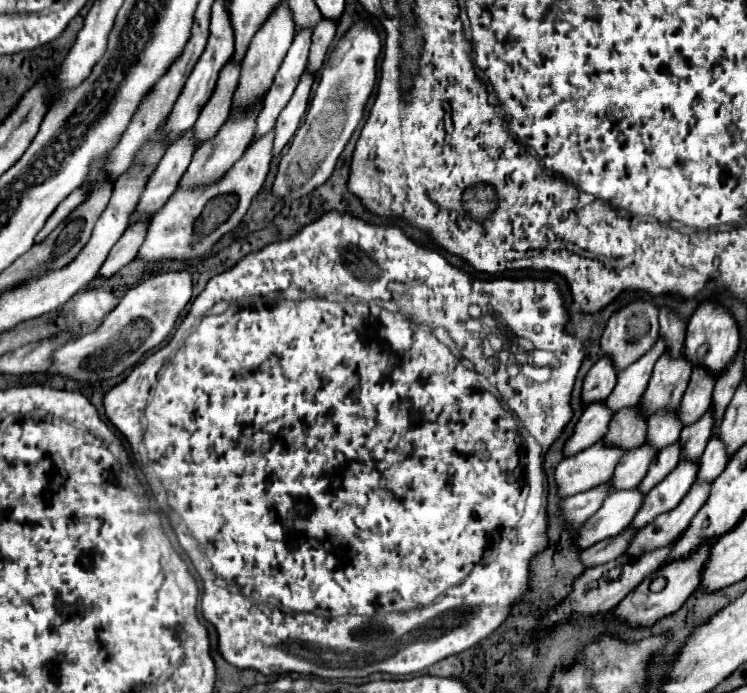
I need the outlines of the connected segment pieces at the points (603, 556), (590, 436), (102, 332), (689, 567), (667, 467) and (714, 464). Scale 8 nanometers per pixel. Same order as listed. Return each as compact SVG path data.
M628 527L622 533L618 533L614 537L608 537L604 541L588 547L584 551L584 561L588 561L588 567L594 567L594 565L608 563L608 561L620 557L622 553L626 553L626 549L630 547L630 541L636 537L636 533L638 533L638 529Z
M594 401L592 405L588 405L574 429L574 435L566 441L564 453L566 455L578 453L580 449L602 439L608 433L608 425L612 417L614 417L614 411L606 405L606 401Z
M166 271L152 275L150 279L132 287L96 331L60 347L54 353L54 365L50 371L76 381L102 381L122 375L126 369L132 369L140 357L144 357L144 353L158 347L170 335L180 311L186 307L190 297L190 271Z
M706 541L706 543L702 543L694 553L690 553L688 557L662 565L654 575L666 577L666 579L668 579L668 585L666 585L660 593L652 593L652 591L648 591L650 579L642 581L634 591L630 591L630 593L620 601L620 605L616 607L616 615L618 615L620 619L628 621L630 625L652 625L652 623L656 623L658 619L662 619L664 615L670 615L670 613L674 613L676 609L680 609L680 605L682 605L682 603L694 593L694 589L700 585L702 573L704 573L704 569L706 569L706 563L708 563L708 557L710 557L710 551L712 551L712 545L714 545L714 541Z
M680 441L664 447L664 449L658 453L658 457L652 461L652 465L650 465L650 469L648 469L648 475L642 479L642 483L640 483L638 487L642 487L644 493L648 493L654 485L658 485L658 483L678 465L680 453L682 453Z
M716 433L700 457L698 481L714 481L724 471L726 463L728 463L728 449L720 439L720 433Z

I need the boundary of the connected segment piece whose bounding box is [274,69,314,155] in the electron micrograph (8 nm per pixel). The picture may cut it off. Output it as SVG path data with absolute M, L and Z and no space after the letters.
M306 69L302 75L300 75L300 81L298 81L298 87L292 95L292 99L288 101L288 105L282 109L280 117L276 119L276 139L274 139L274 155L280 155L284 145L292 139L292 135L296 133L298 125L300 125L300 119L306 111L306 105L308 105L308 97L310 97L310 89L312 89L312 83L314 83L314 75Z

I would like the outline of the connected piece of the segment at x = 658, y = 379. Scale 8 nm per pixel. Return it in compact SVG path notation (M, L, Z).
M664 353L654 365L654 373L650 385L642 397L642 405L646 415L652 415L662 407L678 407L684 395L684 389L690 381L692 363L686 355L672 357Z

